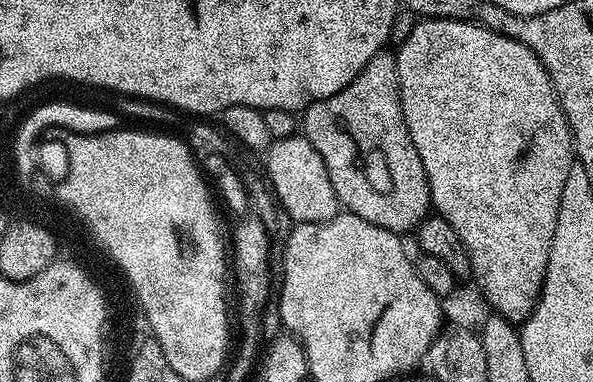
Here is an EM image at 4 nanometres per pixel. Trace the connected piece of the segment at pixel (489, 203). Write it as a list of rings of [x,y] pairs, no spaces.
[[[425,18],[417,22],[396,49],[397,69],[399,70],[399,86],[401,87],[401,109],[407,122],[407,130],[411,134],[411,142],[415,142],[415,150],[419,150],[419,162],[423,162],[423,170],[429,183],[429,199],[436,215],[442,216],[459,238],[463,238],[463,246],[469,255],[469,266],[475,285],[485,296],[488,307],[496,315],[507,318],[512,324],[520,325],[533,312],[541,297],[541,287],[547,274],[547,258],[551,250],[551,242],[555,238],[555,222],[559,218],[559,198],[563,198],[563,182],[567,182],[567,174],[575,163],[573,147],[573,131],[569,129],[567,118],[563,114],[557,95],[553,93],[553,83],[543,66],[543,62],[527,46],[515,42],[498,32],[472,20],[438,20]]]

